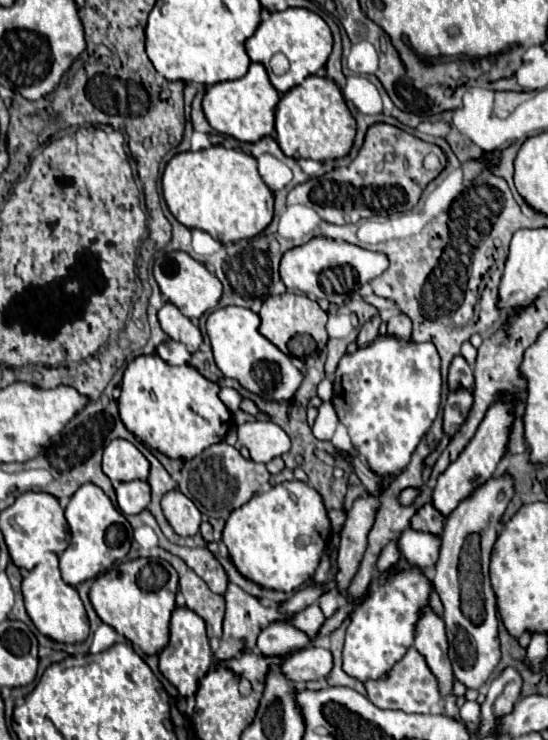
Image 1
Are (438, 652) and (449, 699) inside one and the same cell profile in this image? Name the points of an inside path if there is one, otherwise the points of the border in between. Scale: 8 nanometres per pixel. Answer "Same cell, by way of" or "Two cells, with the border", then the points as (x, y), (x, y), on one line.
Same cell, by way of (438, 667)

